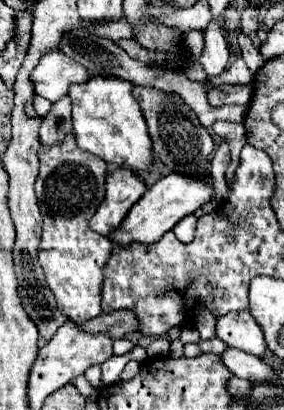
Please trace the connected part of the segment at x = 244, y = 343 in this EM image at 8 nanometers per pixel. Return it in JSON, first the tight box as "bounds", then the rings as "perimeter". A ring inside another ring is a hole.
{"bounds":[215,311,267,359],"perimeter":[[[235,311],[219,317],[215,335],[229,347],[243,349],[251,355],[257,355],[259,359],[265,357],[267,345],[263,339],[263,331],[259,329],[249,311]]]}

